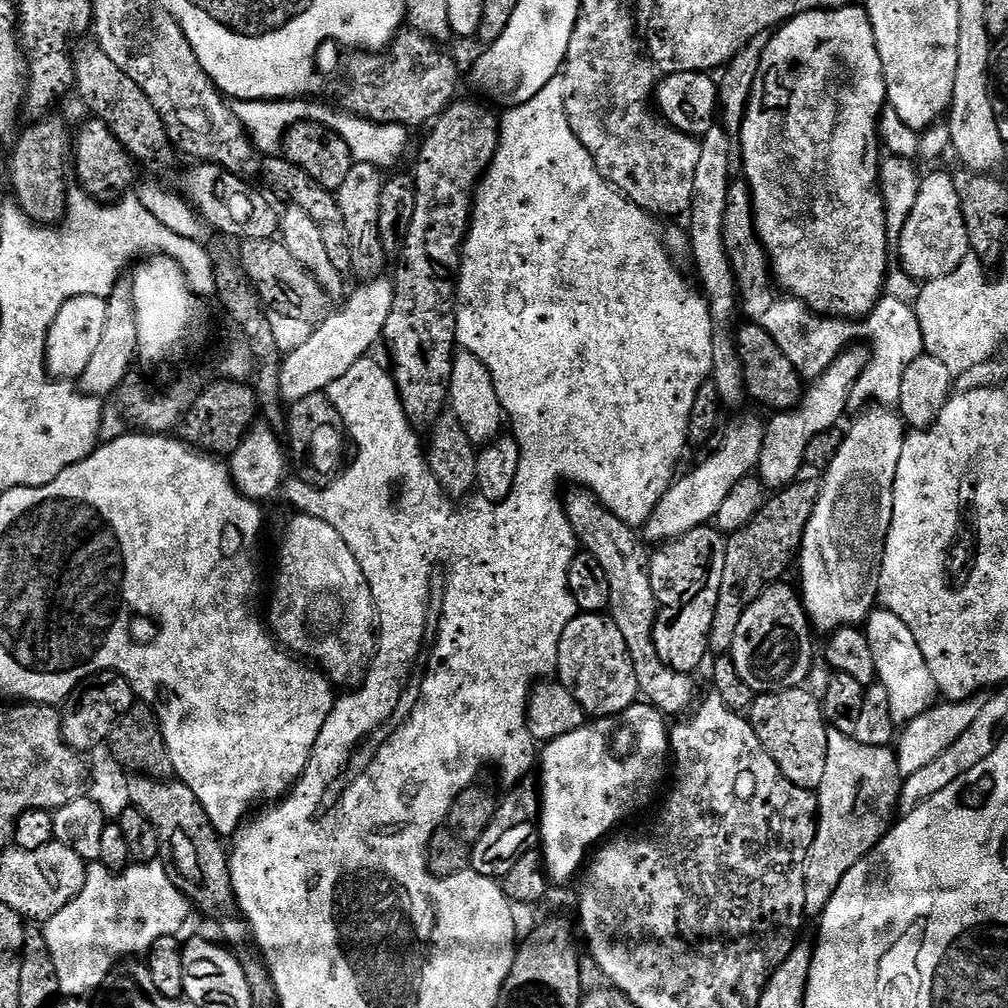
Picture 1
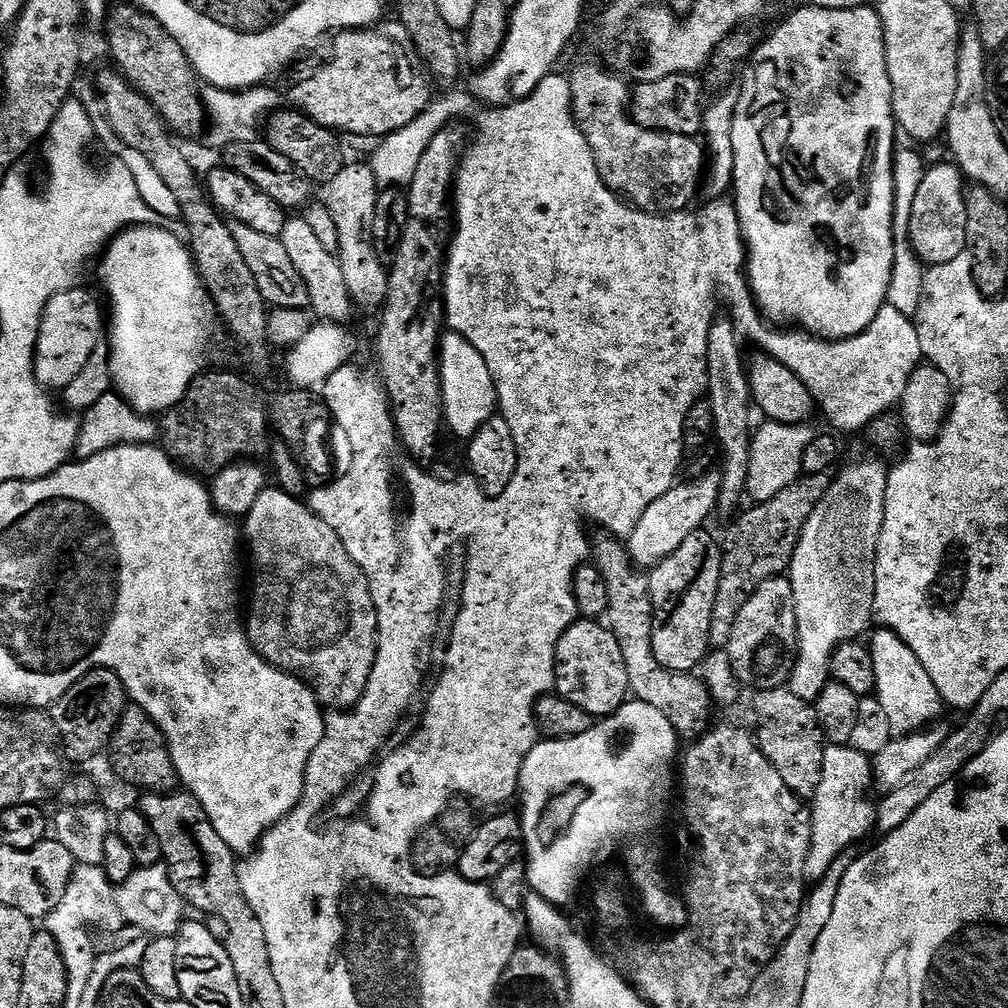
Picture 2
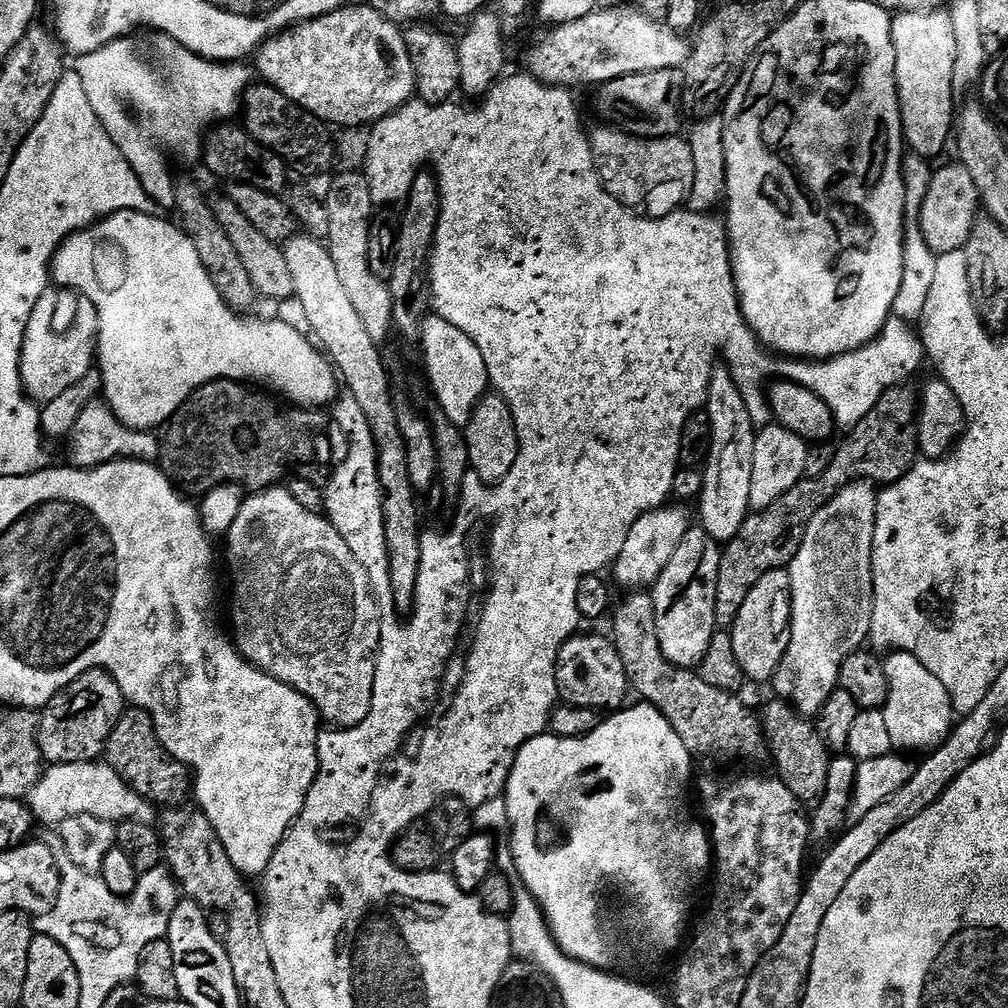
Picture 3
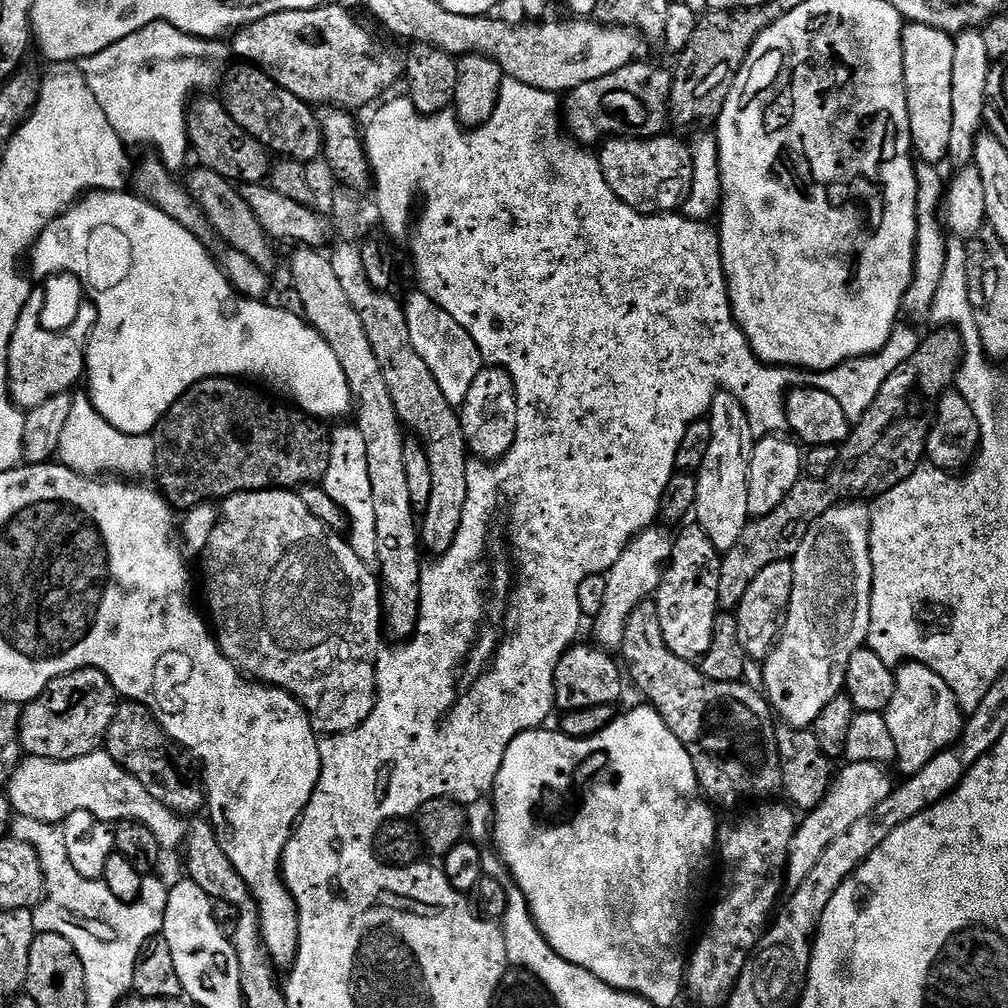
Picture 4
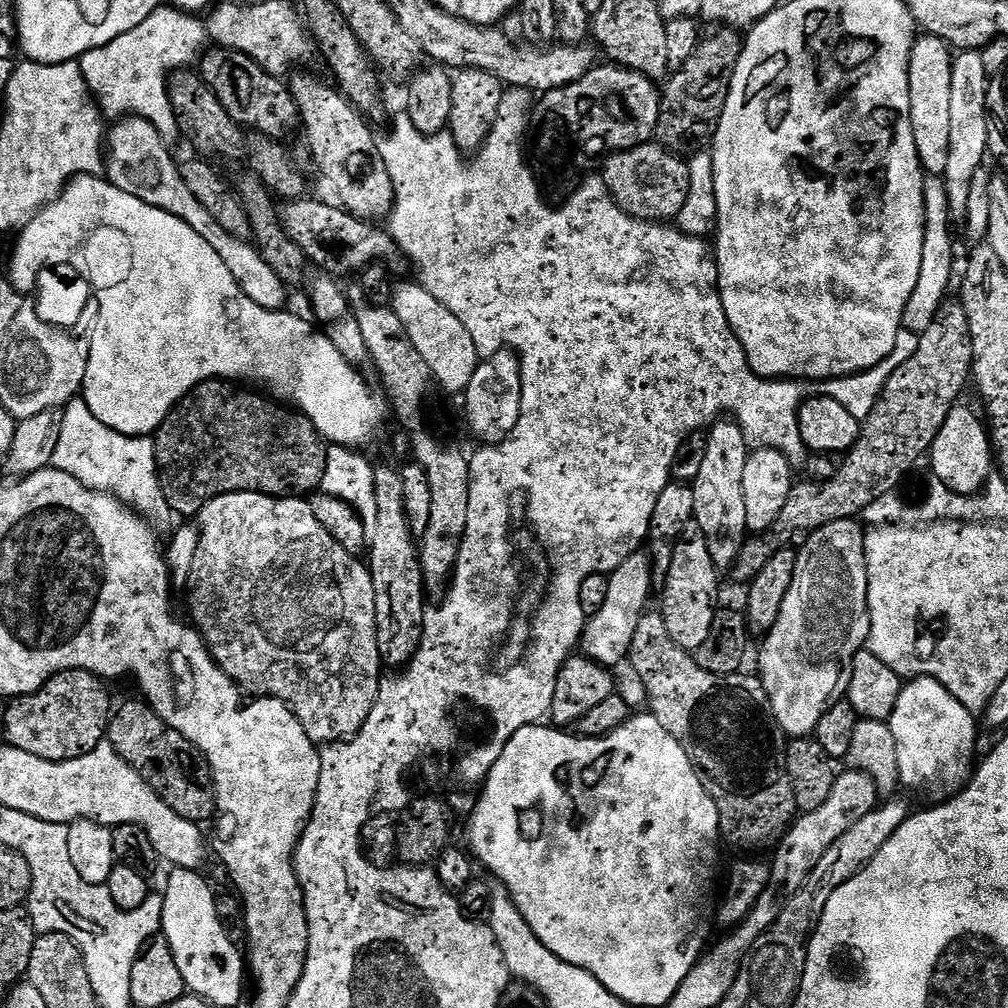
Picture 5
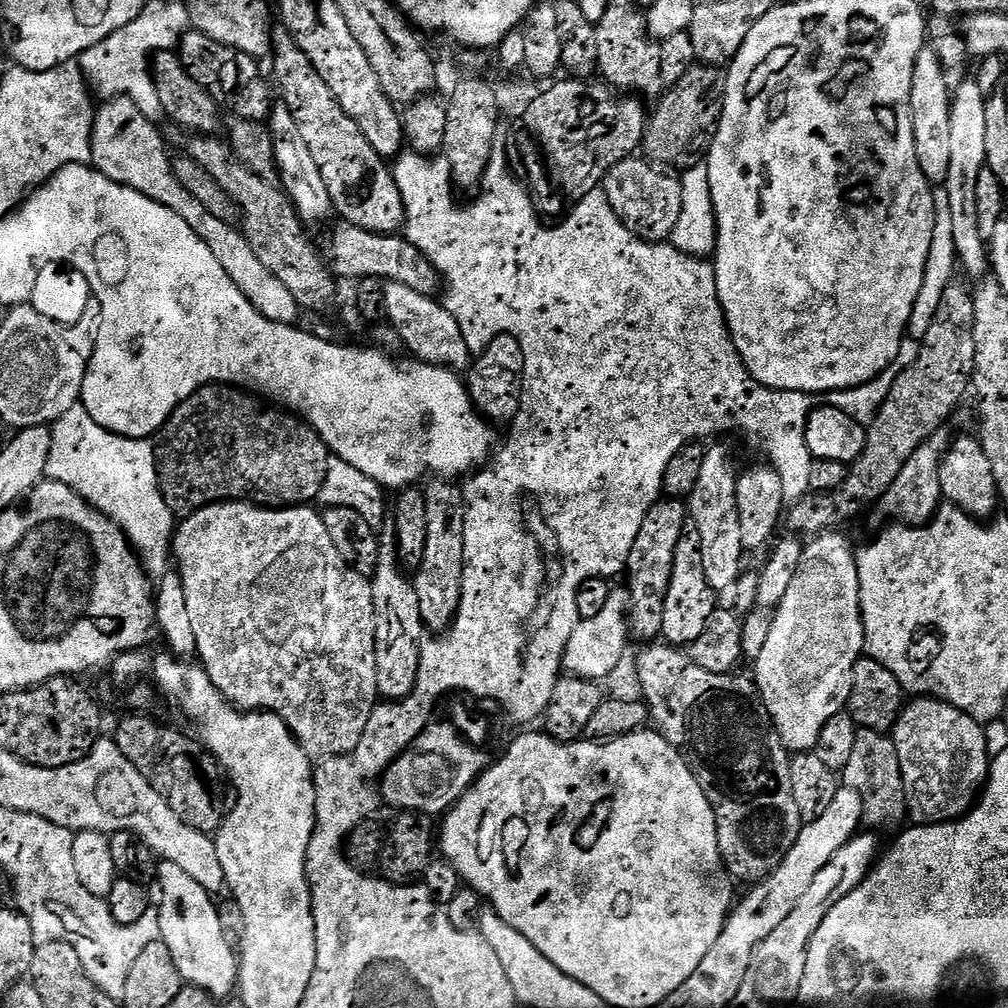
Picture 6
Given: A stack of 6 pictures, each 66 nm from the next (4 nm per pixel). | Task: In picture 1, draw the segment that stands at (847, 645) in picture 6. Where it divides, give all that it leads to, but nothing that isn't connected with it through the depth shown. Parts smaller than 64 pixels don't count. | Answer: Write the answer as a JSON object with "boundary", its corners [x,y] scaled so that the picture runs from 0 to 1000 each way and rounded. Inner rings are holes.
{"boundary":[[[869,408],[873,409],[853,411],[858,413],[851,414],[845,426],[836,430],[831,450],[827,450],[823,462],[816,465],[813,492],[794,539],[792,590],[803,620],[811,628],[824,629],[835,623],[856,620],[871,599],[877,539],[887,506],[887,470],[891,466],[891,454],[895,454],[899,422],[888,408]]]}

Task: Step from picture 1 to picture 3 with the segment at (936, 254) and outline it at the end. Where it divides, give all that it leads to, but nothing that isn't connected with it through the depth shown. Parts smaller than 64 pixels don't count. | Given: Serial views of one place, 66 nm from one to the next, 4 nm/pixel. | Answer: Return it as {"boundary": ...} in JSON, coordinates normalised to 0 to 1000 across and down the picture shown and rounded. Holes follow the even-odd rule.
{"boundary":[[[951,161],[930,166],[925,172],[925,180],[915,200],[913,224],[919,240],[926,250],[951,250],[962,236],[962,228],[973,209],[974,199],[970,185],[966,185],[966,176],[962,169]]]}

